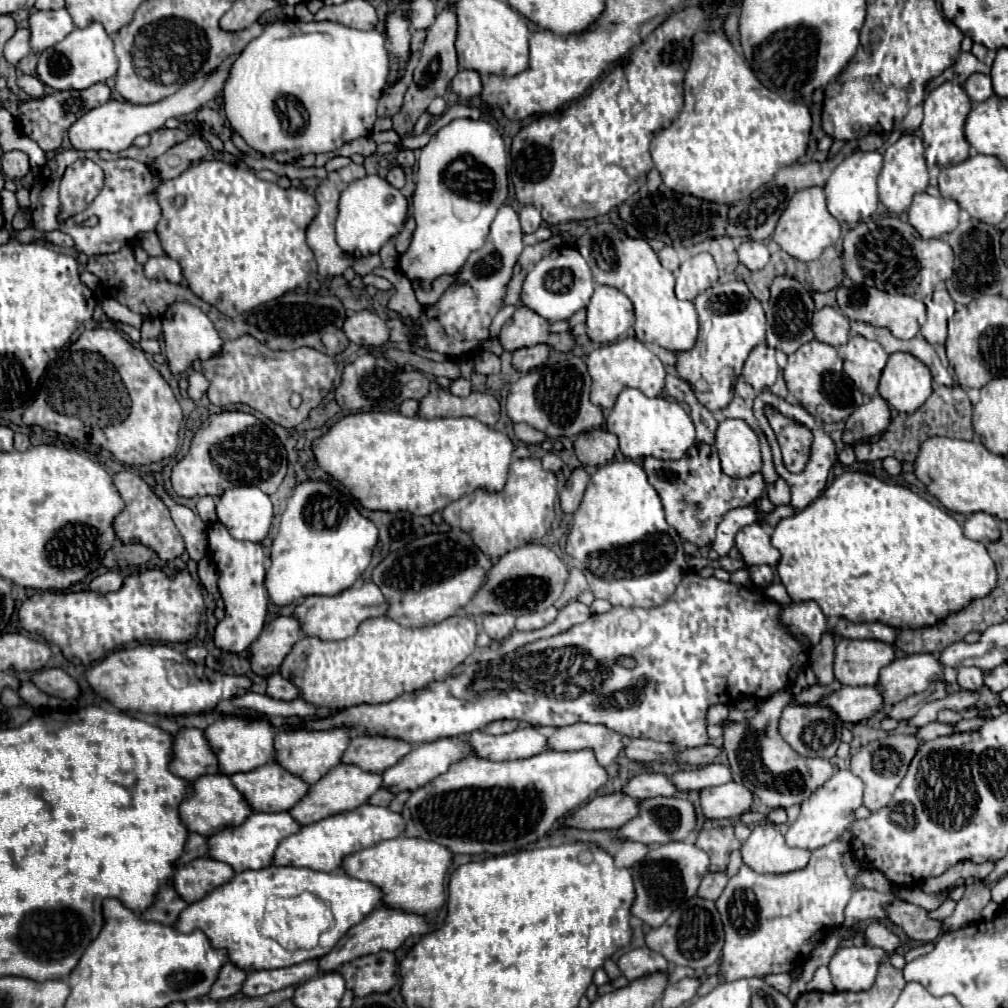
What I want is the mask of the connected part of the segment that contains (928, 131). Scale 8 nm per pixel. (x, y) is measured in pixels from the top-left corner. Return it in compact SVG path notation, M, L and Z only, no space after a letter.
M945 82L939 88L935 88L923 102L923 122L921 122L921 132L923 132L923 144L925 144L925 156L933 156L937 164L947 166L947 164L959 164L967 160L969 156L969 142L965 140L963 134L963 124L965 118L971 110L971 100L965 94L965 90L959 84Z

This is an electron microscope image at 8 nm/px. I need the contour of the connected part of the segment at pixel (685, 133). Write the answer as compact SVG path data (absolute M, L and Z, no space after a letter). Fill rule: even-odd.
M697 32L693 36L693 58L691 58L691 64L689 64L689 70L685 74L685 106L681 110L681 114L671 122L669 128L661 130L653 142L651 142L651 158L653 158L653 164L655 168L661 172L661 178L663 178L663 184L667 188L671 188L673 192L679 192L679 194L691 194L695 198L701 198L701 200L707 200L707 202L715 202L715 204L737 204L739 200L751 196L751 192L755 192L757 188L761 188L763 184L771 182L775 178L775 172L779 172L779 168L783 166L791 166L793 162L797 162L805 150L807 150L807 144L809 144L809 132L811 132L811 114L809 114L809 108L803 106L803 104L797 104L797 102L789 102L789 100L783 100L779 94L767 90L757 78L755 74L751 72L751 68L747 66L743 54L735 52L733 46L729 44L729 40L721 34L721 32Z

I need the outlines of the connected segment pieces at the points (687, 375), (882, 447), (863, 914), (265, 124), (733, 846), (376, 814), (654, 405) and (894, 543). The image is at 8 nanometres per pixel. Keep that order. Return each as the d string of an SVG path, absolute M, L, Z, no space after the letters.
M739 280L707 288L693 304L699 314L699 338L691 350L677 354L675 368L679 378L691 386L697 400L707 410L717 412L733 400L733 382L741 375L751 348L765 342L765 312L745 282Z
M935 386L933 394L927 398L927 402L915 410L913 414L895 414L891 418L891 424L885 434L869 438L855 446L855 456L859 462L871 462L871 460L883 460L887 456L897 458L899 462L907 460L913 462L917 458L919 446L931 438L931 436L947 436L947 438L973 438L973 426L971 426L971 402L963 388L947 388L947 386Z
M855 888L851 902L845 910L845 924L843 926L855 926L859 922L865 922L869 918L885 918L887 914L883 912L881 904L889 904L893 902L895 896L891 892L879 894L875 890L867 890L867 888Z
M285 20L285 22L275 22L275 24L269 24L263 28L263 34L255 40L251 40L245 50L241 52L241 56L235 60L233 68L231 68L231 74L229 74L229 80L223 88L223 98L225 98L225 114L227 114L227 120L231 122L233 130L239 132L243 136L243 140L257 152L261 152L263 156L271 158L271 160L277 160L277 162L295 162L299 156L303 154L319 154L319 152L333 152L337 148L341 148L343 144L347 142L353 142L361 136L371 136L371 130L373 130L373 122L377 118L375 110L377 110L377 102L383 94L383 88L385 88L385 80L387 80L387 64L389 64L389 58L387 58L387 50L385 50L385 36L383 32L379 30L369 30L369 32L363 32L363 30L355 30L355 28L349 28L349 26L343 26L339 22L299 22L299 20Z
M725 826L725 828L701 830L695 840L695 846L709 854L709 858L711 858L709 872L725 872L727 864L729 864L729 854L733 850L737 850L741 844L737 842L733 828Z
M363 804L351 812L341 812L335 816L327 816L315 824L301 826L301 830L295 836L287 836L287 840L279 844L279 848L275 850L273 864L303 866L303 868L315 868L319 872L333 872L341 868L343 856L375 846L383 840L397 838L403 832L403 828L405 828L405 822L401 814L395 814L389 808Z
M625 388L619 394L607 418L607 430L619 438L619 450L627 458L653 456L661 460L679 460L695 444L695 426L681 404L661 396L647 398L635 388Z
M843 472L825 492L791 518L781 520L771 536L781 552L777 574L793 602L813 600L827 618L881 622L891 628L925 628L991 594L997 584L995 562L983 542L969 540L945 509L927 502L907 486L886 483L863 472Z

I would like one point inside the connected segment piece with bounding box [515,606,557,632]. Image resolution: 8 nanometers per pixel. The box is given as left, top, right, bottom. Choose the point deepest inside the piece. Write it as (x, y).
(538, 620)

